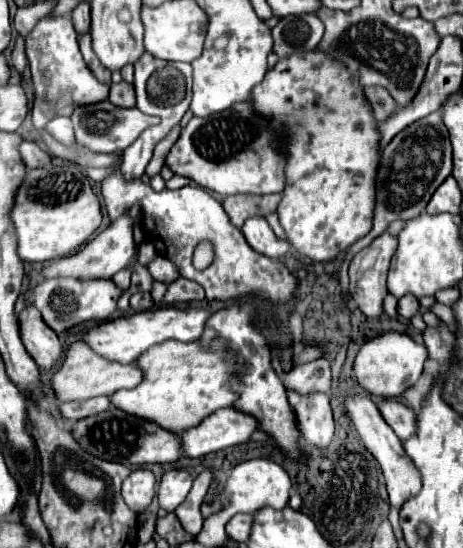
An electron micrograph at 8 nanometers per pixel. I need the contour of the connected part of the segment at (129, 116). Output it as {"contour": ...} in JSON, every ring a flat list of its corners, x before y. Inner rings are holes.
{"contour":[[108,100,88,104,88,106,76,106,70,118,74,124,76,142,88,146,94,152,120,152,120,150,128,148,140,136,142,130,156,124,154,116,142,114,138,108,118,108,118,106,110,104]]}

